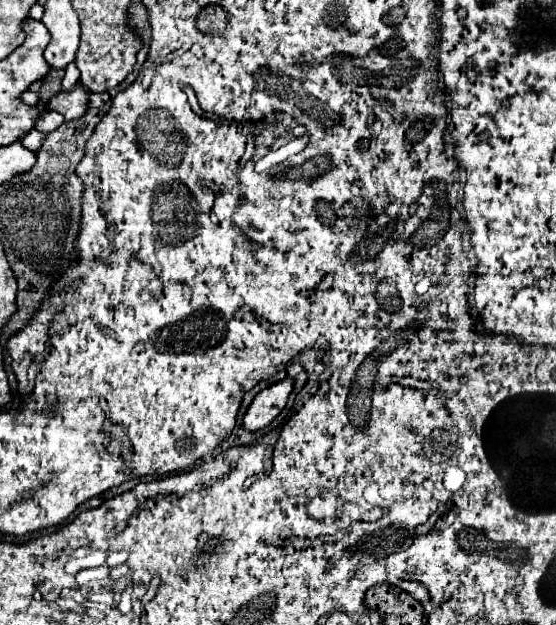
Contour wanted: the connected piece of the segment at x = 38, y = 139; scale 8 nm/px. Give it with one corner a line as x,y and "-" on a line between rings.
31,130
31,132
21,140
21,144
23,144
25,148
33,150
33,152
41,150
43,142
45,142
45,134
43,134
43,132
39,132
39,130

